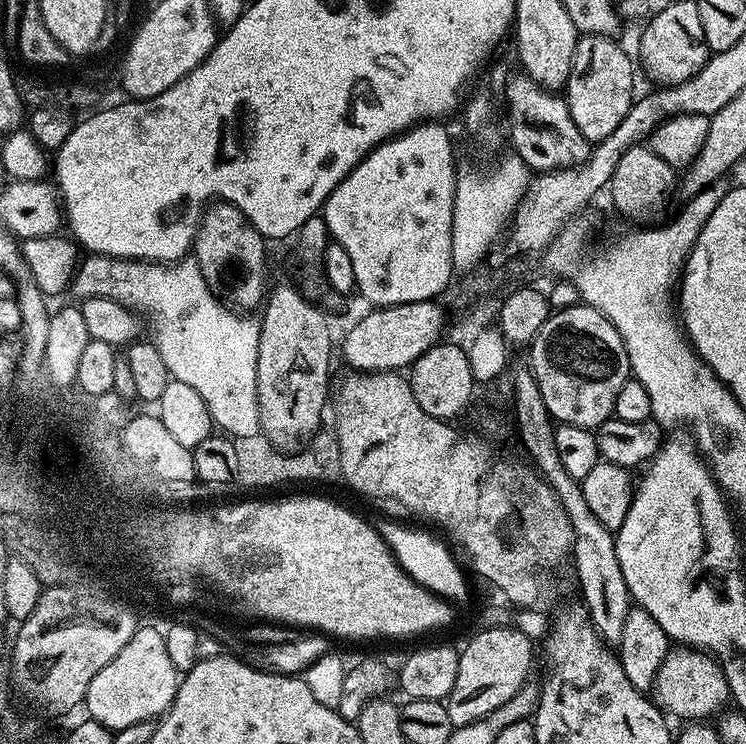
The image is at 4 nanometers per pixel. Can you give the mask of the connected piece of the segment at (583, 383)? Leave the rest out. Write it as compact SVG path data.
M583 302L575 303L561 312L553 311L542 330L538 330L530 345L530 367L533 378L538 382L538 390L542 392L542 402L546 402L546 410L553 421L596 430L600 424L613 419L618 390L622 390L622 386L630 379L632 367L628 361L626 346L616 327L598 309Z

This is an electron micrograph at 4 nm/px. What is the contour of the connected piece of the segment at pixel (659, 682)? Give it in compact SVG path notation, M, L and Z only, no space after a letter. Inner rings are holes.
M676 646L669 650L656 675L655 692L655 703L659 704L665 713L673 712L674 715L681 716L684 722L707 721L707 716L715 717L723 713L730 704L726 674L713 657L706 652L699 652L696 648Z

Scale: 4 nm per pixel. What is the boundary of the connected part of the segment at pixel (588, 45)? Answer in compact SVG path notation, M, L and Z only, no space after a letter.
M581 35L576 41L574 58L572 59L572 69L568 75L566 85L566 99L570 118L578 130L590 142L599 142L614 134L618 122L626 118L626 114L632 109L634 93L632 93L632 60L628 57L628 52L620 44L615 44L612 36L590 36Z

